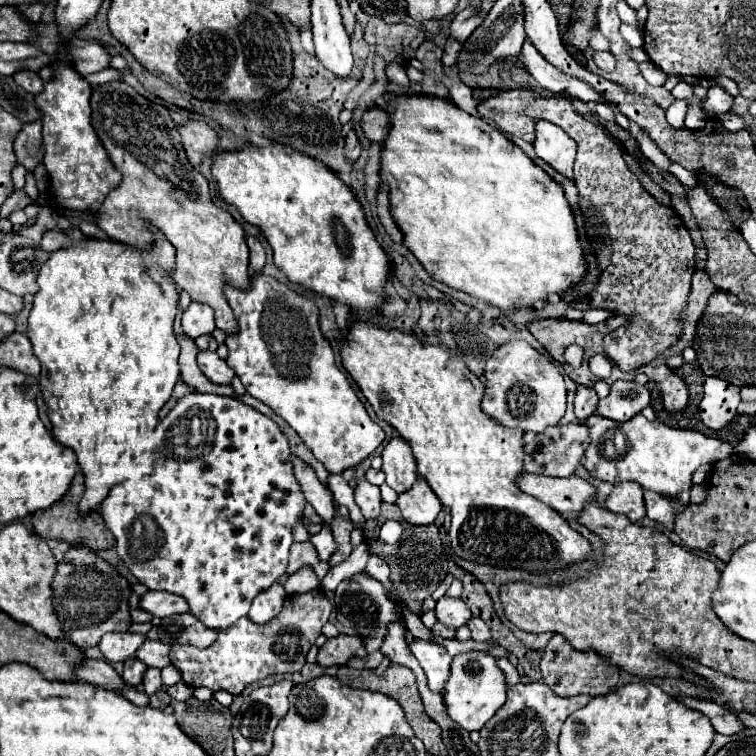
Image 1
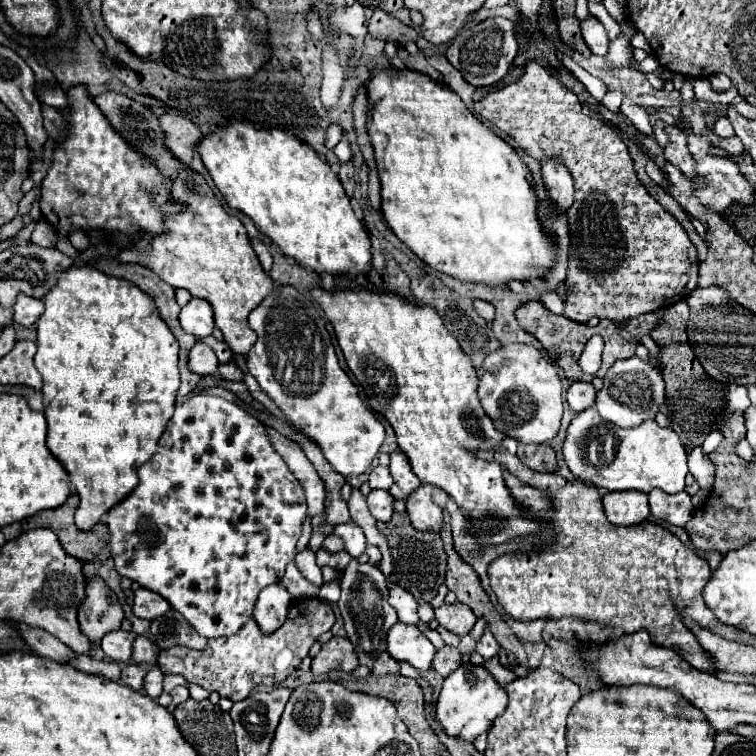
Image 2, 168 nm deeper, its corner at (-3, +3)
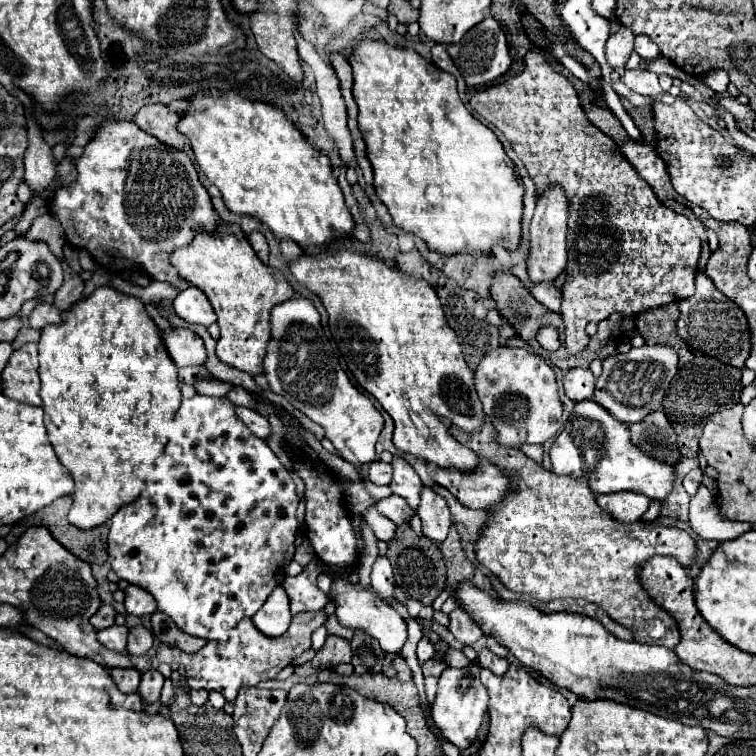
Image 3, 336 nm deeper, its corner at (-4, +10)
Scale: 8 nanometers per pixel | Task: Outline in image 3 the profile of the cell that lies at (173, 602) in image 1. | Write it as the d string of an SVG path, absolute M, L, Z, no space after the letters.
M127 586L125 588L125 610L127 614L133 616L145 616L145 614L153 614L155 612L155 600L151 594L147 594L143 588L139 586Z

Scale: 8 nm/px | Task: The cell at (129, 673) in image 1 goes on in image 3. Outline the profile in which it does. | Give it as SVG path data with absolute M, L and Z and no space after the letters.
M115 668L115 670L111 672L111 678L115 680L117 688L119 688L123 694L131 694L131 692L137 692L137 688L139 688L141 672L139 672L139 670L123 670L123 668Z

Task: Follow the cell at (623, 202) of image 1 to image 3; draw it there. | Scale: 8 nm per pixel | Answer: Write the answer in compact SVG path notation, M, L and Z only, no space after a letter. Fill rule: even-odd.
M527 52L525 68L521 74L501 84L479 90L469 100L469 104L479 118L497 126L497 130L501 130L503 136L511 142L511 148L525 164L531 180L535 182L537 196L541 196L543 190L551 186L561 186L569 200L567 250L571 254L571 260L567 262L565 288L571 290L563 290L561 304L567 352L579 354L587 346L585 326L589 322L601 322L613 312L623 316L637 316L639 312L645 312L649 308L685 300L695 292L701 242L689 218L673 212L657 200L651 186L641 180L635 168L631 168L631 164L621 156L619 146L613 142L613 138L605 136L587 120L571 82L555 72L547 64L543 54ZM671 254L675 254L675 258L679 254L679 260L675 260L675 264L671 264Z

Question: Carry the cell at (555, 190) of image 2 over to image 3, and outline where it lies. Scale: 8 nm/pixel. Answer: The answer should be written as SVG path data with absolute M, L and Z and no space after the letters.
M559 186L549 188L539 200L537 200L537 208L529 226L529 258L527 258L527 274L529 280L533 284L539 282L553 282L567 264L567 242L565 242L565 234L567 234L567 198L565 192Z

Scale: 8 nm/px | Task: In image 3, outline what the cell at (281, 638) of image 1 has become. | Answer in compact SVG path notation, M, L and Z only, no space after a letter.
M299 612L293 616L289 630L279 638L263 636L251 622L251 618L243 618L233 630L227 642L207 642L197 654L185 654L179 648L171 648L161 644L157 648L157 660L167 664L181 664L185 668L185 682L193 690L217 690L225 696L227 702L235 702L241 686L255 686L263 680L273 680L293 658L301 656L311 648L311 632L323 626L327 616L323 612Z

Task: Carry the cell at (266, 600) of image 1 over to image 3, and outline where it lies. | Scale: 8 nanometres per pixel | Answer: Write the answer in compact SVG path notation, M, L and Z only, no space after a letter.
M275 588L263 608L251 618L259 632L263 632L269 638L277 638L287 632L291 622L291 610L289 610L289 598L283 588Z

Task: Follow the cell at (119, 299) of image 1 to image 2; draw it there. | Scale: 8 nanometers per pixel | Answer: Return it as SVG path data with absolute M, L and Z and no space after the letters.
M72 265L70 269L62 269L58 267L56 271L56 285L50 289L50 293L44 297L44 313L40 315L36 329L38 329L38 351L34 357L36 369L40 371L42 379L44 379L44 415L48 419L48 439L46 445L48 449L60 459L60 463L66 467L66 471L70 473L70 485L74 487L74 491L80 497L80 505L76 509L76 517L74 523L78 529L88 531L92 529L96 523L102 521L102 515L116 505L120 499L124 499L138 483L136 471L140 465L144 465L146 461L150 461L150 457L156 453L156 443L170 419L170 413L174 413L174 401L176 401L176 393L178 393L178 385L180 385L180 373L178 373L178 351L180 345L176 341L176 337L170 333L168 325L162 321L162 317L158 315L158 309L154 305L154 297L150 297L148 293L144 293L138 285L134 285L128 279L118 279L118 277L110 277L106 273L96 271L90 265L82 265L76 267Z

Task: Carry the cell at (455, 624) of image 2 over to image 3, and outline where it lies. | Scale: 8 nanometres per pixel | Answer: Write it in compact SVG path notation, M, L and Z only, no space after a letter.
M455 608L451 614L451 626L449 630L453 632L453 636L463 644L463 646L473 646L481 636L483 636L483 630L461 610L461 608Z

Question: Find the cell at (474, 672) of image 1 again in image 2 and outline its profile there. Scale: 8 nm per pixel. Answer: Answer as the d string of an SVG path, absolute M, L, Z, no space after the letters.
M462 663L444 679L444 687L436 703L436 719L448 735L474 741L480 733L486 733L492 727L494 719L502 715L502 711L506 711L506 703L508 695L504 687L482 665Z

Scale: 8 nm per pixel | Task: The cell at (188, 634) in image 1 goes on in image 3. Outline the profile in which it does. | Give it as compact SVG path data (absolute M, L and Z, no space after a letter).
M155 612L151 616L151 630L153 634L167 646L173 646L173 648L179 648L183 652L189 652L189 654L195 654L199 652L203 646L205 646L205 640L203 638L195 638L195 636L189 636L185 632L181 632L171 620L167 620L167 616L163 616L161 612Z

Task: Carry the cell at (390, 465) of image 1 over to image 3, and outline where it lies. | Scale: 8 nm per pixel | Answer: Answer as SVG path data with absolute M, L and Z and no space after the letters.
M393 456L391 466L393 466L393 480L391 480L389 488L397 496L405 498L411 504L411 508L417 508L419 506L419 496L421 496L421 486L423 486L417 472L401 456Z

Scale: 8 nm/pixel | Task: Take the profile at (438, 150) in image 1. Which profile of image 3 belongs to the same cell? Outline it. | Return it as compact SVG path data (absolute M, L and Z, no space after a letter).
M361 40L353 48L349 64L353 68L353 96L359 106L359 130L373 166L373 186L381 202L389 208L393 222L423 238L431 250L441 254L489 254L497 242L507 250L517 248L523 184L515 176L515 166L497 136L473 118L459 100L455 78L433 62L427 62L413 48L397 48L375 40Z

